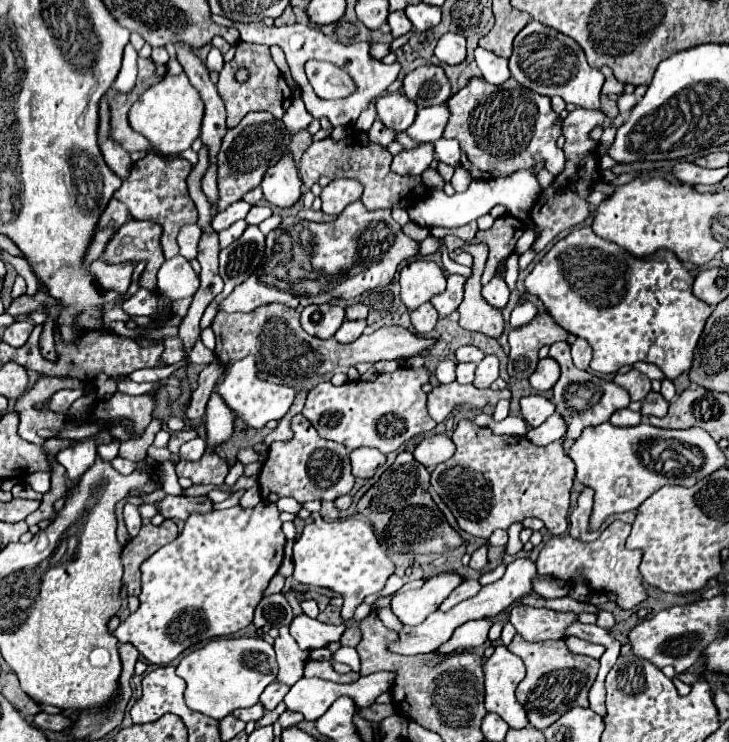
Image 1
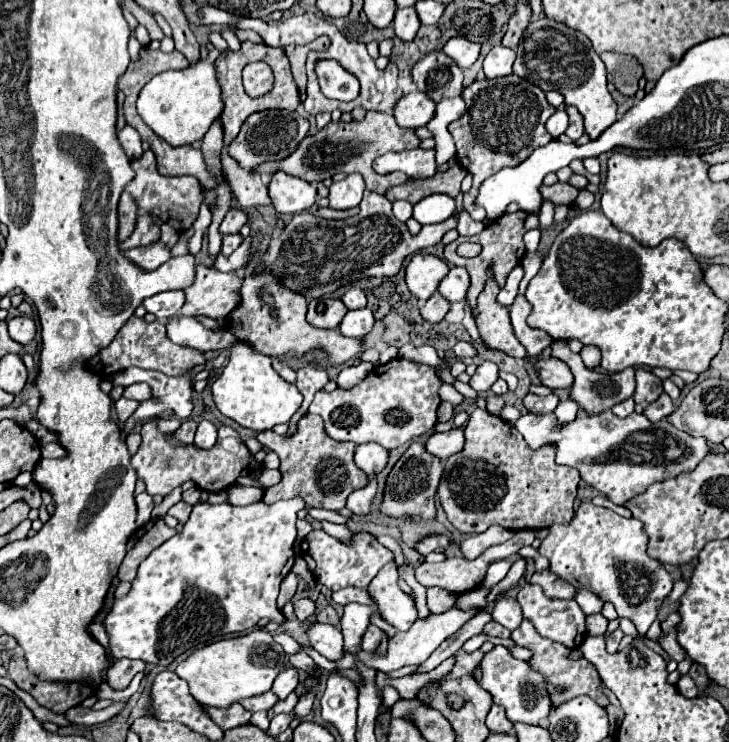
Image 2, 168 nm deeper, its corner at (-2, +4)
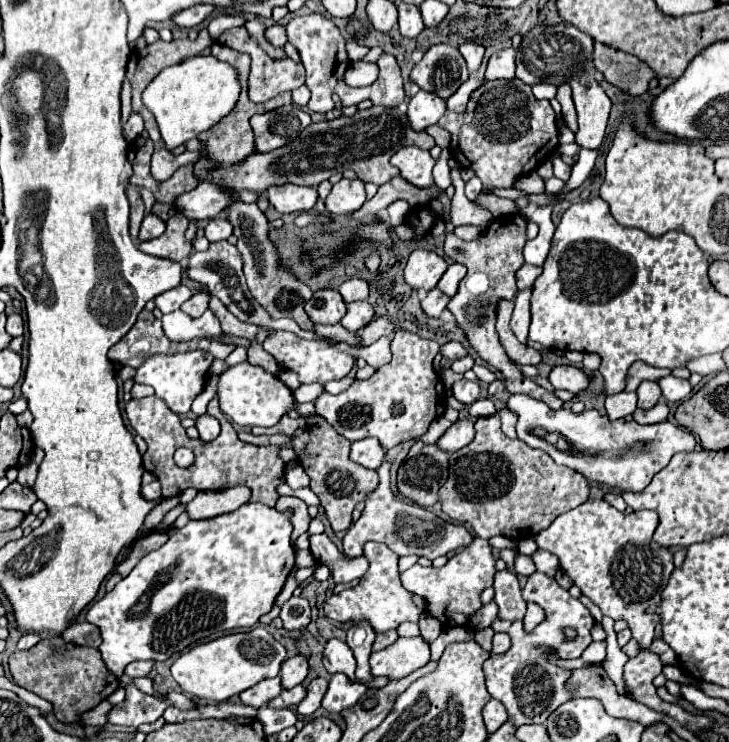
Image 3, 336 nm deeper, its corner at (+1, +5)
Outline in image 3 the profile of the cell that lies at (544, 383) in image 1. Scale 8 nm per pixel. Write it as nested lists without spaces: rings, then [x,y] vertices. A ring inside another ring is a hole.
[[[556,365],[548,379],[554,389],[566,389],[570,393],[578,393],[588,387],[588,377],[574,365]]]

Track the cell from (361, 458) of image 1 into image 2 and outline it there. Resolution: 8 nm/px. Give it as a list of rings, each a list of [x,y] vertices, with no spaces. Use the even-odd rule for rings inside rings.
[[[375,442],[359,444],[355,448],[355,464],[367,472],[367,476],[377,476],[387,466],[387,456],[389,452]]]

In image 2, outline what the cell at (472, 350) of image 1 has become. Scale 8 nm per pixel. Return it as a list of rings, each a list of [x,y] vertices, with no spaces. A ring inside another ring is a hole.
[[[457,342],[457,344],[453,346],[453,352],[455,352],[455,356],[457,356],[457,358],[477,356],[477,350],[475,350],[475,348],[473,348],[473,344],[469,344],[469,342]]]

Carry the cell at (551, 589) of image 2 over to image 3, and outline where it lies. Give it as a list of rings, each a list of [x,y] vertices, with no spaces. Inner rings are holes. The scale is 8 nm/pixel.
[[[538,549],[534,555],[532,555],[534,563],[536,563],[536,571],[548,575],[548,577],[554,577],[556,571],[558,571],[558,557],[548,553],[548,551],[542,551]]]

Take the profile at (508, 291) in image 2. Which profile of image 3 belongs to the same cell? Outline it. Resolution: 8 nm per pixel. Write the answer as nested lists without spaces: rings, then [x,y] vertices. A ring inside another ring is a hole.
[[[524,263],[518,271],[516,271],[516,285],[518,285],[518,291],[522,289],[530,289],[534,279],[542,273],[542,267],[534,267],[534,265],[528,265]]]

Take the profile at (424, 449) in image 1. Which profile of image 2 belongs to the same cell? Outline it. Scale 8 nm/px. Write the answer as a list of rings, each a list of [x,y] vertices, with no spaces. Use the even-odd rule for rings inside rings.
[[[451,428],[449,432],[441,432],[441,434],[431,434],[431,438],[427,440],[427,450],[437,456],[437,458],[449,458],[457,452],[461,452],[465,446],[465,434],[463,428]]]

